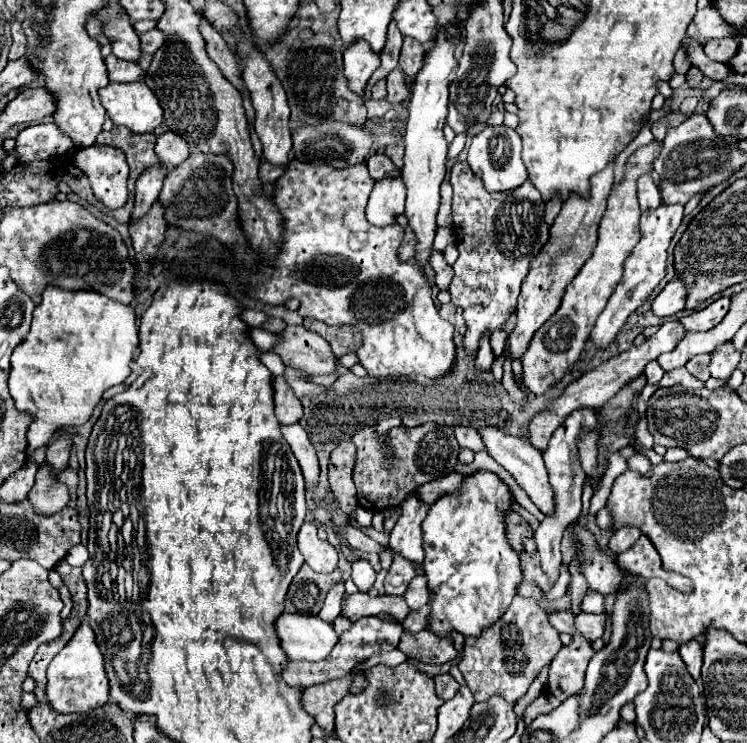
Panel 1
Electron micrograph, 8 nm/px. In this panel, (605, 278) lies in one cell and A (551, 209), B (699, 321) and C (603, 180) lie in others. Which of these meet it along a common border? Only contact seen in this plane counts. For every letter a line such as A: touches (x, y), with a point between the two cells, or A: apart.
A: apart
B: apart
C: touches (574, 276)

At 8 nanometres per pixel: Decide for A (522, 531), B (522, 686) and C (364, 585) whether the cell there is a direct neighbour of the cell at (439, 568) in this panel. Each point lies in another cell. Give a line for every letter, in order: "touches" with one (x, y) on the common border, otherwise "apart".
A: touches (506, 534)
B: touches (495, 621)
C: apart

